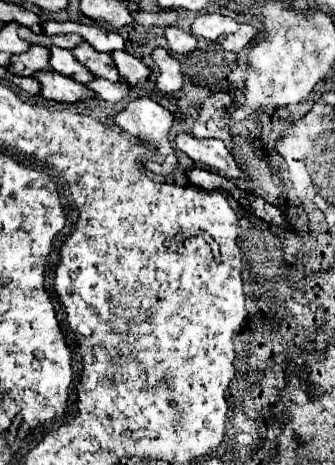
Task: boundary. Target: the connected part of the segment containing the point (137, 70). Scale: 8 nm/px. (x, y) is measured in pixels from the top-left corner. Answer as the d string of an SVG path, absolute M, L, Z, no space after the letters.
M116 50L112 52L114 64L118 68L118 74L124 82L128 82L130 86L136 86L140 80L150 76L150 68L146 64L142 64L138 58L134 58L132 54L124 52L124 50Z

